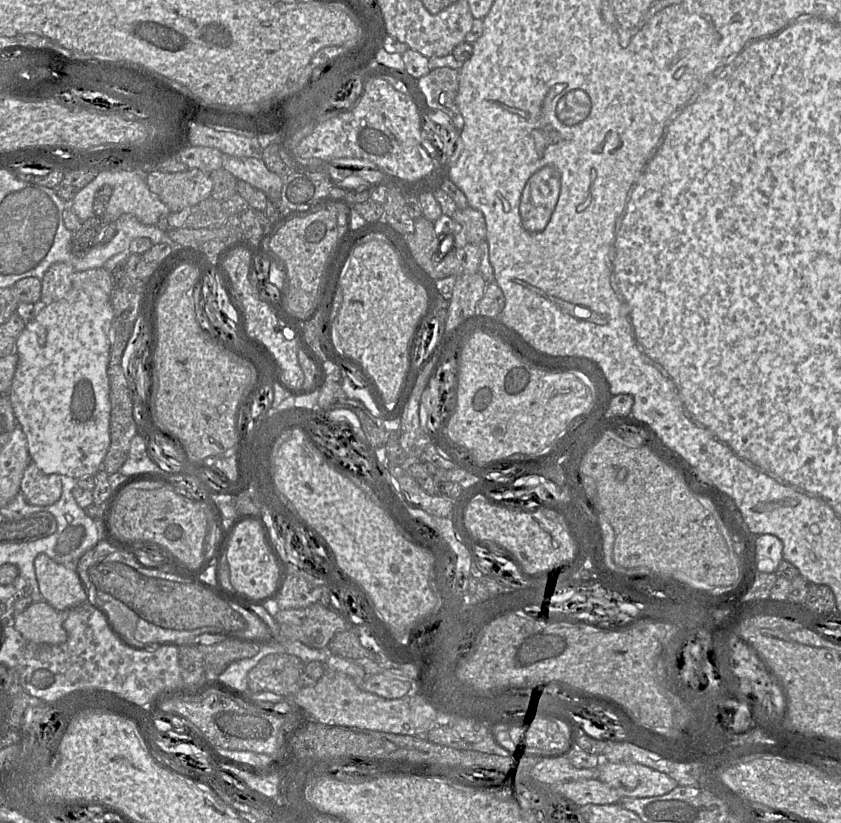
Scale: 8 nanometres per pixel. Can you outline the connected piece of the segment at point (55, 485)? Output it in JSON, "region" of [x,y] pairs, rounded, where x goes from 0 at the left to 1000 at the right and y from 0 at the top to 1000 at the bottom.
{"region":[[[37,561],[29,572],[24,597],[34,612],[59,615],[73,604],[73,577],[55,576]]]}

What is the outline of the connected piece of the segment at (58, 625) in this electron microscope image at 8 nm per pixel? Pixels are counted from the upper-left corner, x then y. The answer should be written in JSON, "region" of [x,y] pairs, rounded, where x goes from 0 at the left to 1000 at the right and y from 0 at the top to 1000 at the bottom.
{"region":[[[54,730],[39,731],[31,741],[10,755],[31,776],[45,781],[69,784],[81,778],[75,762],[80,742],[70,742]]]}

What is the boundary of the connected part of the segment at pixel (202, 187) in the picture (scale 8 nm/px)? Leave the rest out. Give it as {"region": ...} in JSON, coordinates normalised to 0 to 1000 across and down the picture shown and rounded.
{"region":[[[235,204],[205,210],[180,208],[174,214],[174,222],[202,258],[234,249],[247,241],[253,230],[250,213]]]}

